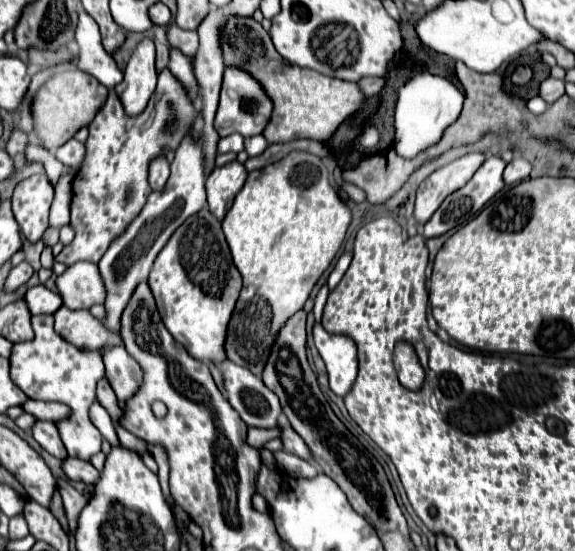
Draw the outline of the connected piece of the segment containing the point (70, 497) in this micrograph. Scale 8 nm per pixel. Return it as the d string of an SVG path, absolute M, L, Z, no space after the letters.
M61 481L59 483L59 491L63 497L63 505L67 509L67 517L69 517L69 529L73 533L73 527L77 527L77 515L81 511L81 507L87 503L87 499L83 497L83 493L77 493L73 487L69 487L69 483Z

